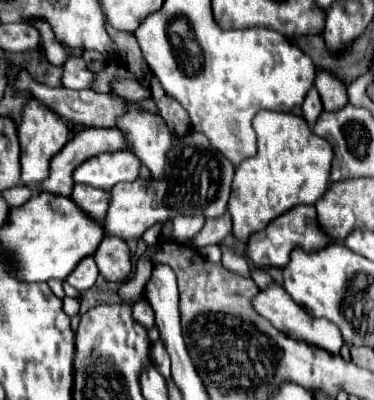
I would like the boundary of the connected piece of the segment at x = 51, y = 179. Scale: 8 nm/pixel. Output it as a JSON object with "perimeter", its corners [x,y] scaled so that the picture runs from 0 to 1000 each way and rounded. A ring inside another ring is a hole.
{"perimeter":[[[219,323],[193,353],[171,363],[171,373],[139,393],[134,438],[118,463],[102,468],[102,478],[128,478],[144,488],[187,488],[198,453],[193,428],[225,403],[262,383],[310,378],[310,373],[342,373],[332,353],[332,333],[310,323]]]}

